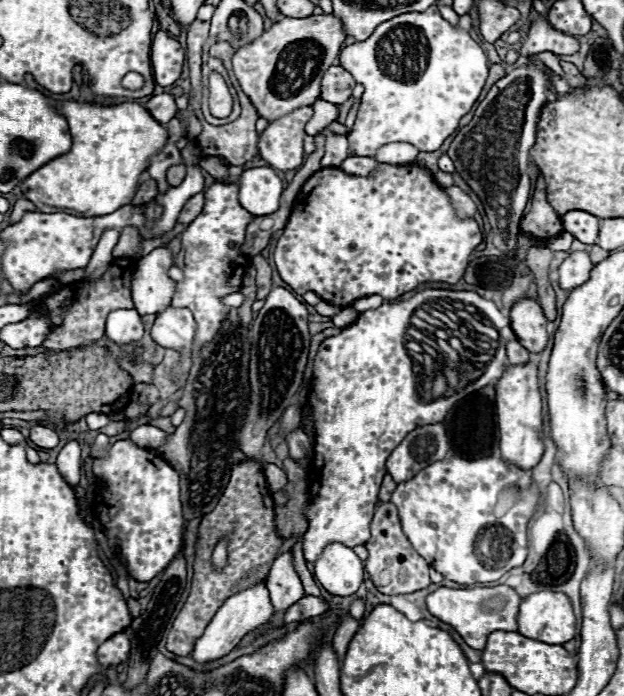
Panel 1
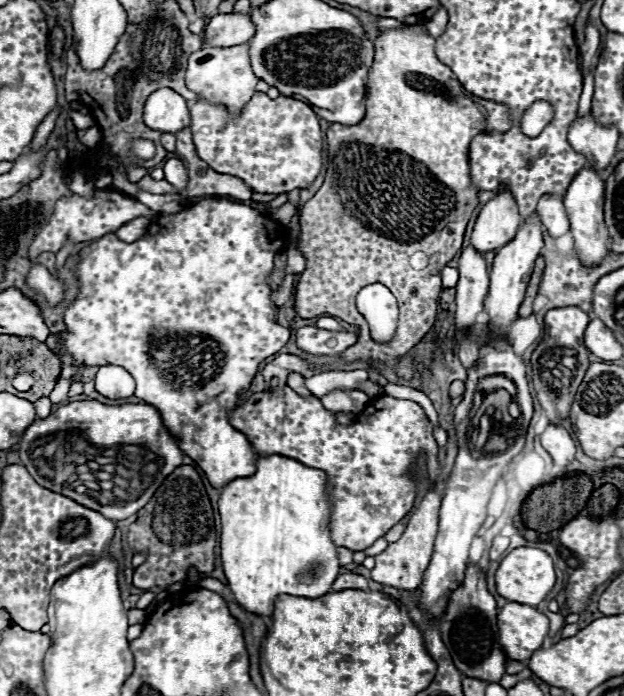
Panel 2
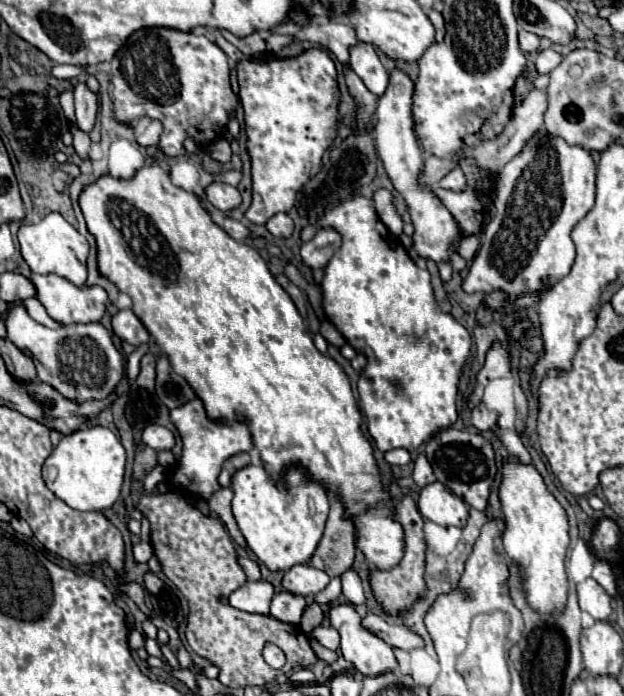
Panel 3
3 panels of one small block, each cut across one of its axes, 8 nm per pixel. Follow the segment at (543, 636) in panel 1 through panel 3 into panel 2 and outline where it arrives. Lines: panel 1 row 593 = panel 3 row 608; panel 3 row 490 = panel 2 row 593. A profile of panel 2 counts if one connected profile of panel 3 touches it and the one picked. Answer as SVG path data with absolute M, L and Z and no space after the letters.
M520 546L512 550L502 562L496 572L496 588L498 594L510 602L520 602L528 606L538 606L554 588L556 584L556 572L554 572L554 562L552 558L540 550L540 548L530 548L530 546Z

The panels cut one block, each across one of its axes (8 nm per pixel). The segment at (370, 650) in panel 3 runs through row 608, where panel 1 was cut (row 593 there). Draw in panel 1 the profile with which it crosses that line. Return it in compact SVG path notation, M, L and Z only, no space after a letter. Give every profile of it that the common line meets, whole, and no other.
M330 544L324 548L320 560L314 564L318 582L332 596L352 596L366 580L364 564L352 548L342 544Z

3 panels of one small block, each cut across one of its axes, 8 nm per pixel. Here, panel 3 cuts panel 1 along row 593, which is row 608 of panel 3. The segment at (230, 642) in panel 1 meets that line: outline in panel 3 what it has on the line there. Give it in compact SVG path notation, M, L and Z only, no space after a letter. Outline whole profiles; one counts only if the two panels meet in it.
M264 580L246 582L244 586L240 586L230 594L230 606L246 612L268 614L272 596L274 596L274 586L270 582L264 582Z

